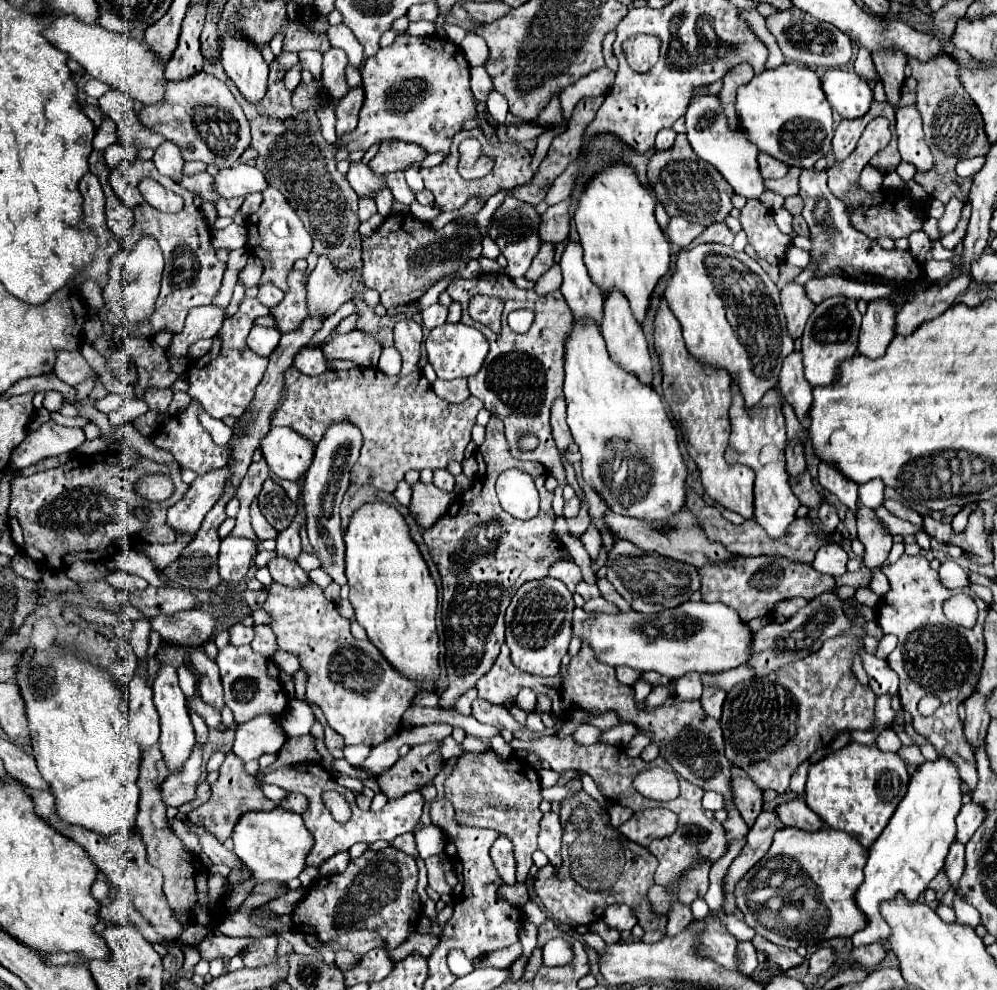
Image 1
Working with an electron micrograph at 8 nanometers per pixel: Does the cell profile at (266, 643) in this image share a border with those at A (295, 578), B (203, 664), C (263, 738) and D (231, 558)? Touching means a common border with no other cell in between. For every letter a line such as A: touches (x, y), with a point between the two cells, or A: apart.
A: apart
B: apart
C: apart
D: apart

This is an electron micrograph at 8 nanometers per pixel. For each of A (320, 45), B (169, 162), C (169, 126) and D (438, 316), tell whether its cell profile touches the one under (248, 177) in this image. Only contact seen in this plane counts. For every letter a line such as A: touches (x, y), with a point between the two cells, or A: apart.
A: apart
B: apart
C: touches (228, 167)
D: apart

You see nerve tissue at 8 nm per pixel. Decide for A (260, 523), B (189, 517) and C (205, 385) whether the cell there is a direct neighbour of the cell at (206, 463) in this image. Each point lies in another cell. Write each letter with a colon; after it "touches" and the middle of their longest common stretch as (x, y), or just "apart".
A: apart
B: touches (212, 470)
C: touches (198, 401)

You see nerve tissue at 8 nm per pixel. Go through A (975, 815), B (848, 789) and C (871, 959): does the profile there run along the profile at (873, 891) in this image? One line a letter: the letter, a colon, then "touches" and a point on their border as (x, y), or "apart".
A: touches (955, 822)
B: touches (893, 811)
C: touches (868, 943)

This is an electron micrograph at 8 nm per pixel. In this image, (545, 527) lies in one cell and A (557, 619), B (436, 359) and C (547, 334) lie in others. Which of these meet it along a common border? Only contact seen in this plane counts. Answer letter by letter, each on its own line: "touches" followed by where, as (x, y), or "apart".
A: touches (510, 602)
B: apart
C: touches (508, 442)

